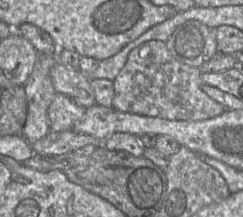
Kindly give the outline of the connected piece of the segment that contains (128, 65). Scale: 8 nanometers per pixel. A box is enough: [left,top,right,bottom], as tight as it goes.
[112,40,225,121]

